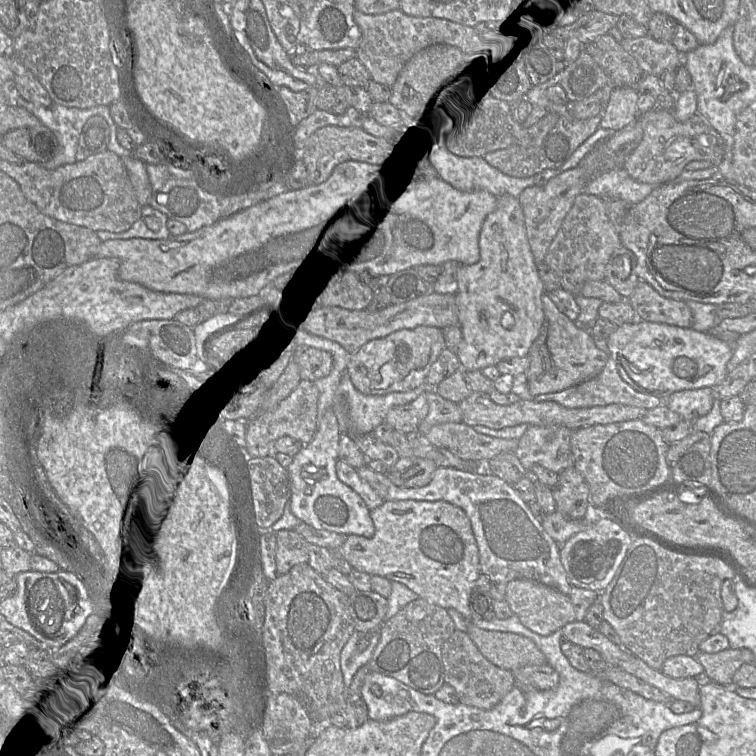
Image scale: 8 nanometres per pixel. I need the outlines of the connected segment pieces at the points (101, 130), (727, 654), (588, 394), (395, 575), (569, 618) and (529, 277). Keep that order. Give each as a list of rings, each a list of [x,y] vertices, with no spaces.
[[[99,115],[90,117],[79,136],[76,161],[106,151],[109,140],[110,129],[105,119]]]
[[[747,648],[726,650],[717,653],[700,651],[697,660],[703,665],[705,675],[719,685],[733,684],[735,672],[746,663],[753,663],[753,653]]]
[[[610,357],[602,371],[594,378],[560,392],[535,396],[533,400],[535,402],[555,402],[566,408],[589,408],[595,406],[606,406],[609,404],[623,404],[645,409],[653,409],[665,404],[660,398],[642,394],[629,386],[621,378],[614,360]]]
[[[395,500],[384,501],[370,511],[370,517],[375,527],[373,537],[348,535],[338,550],[330,551],[341,555],[353,570],[400,582],[419,598],[445,609],[453,608],[464,618],[471,620],[470,595],[481,570],[478,546],[466,513],[460,507],[445,501]]]
[[[515,579],[506,585],[505,601],[523,626],[541,636],[548,636],[567,623],[576,621],[575,610],[568,595],[530,579]]]
[[[507,194],[497,197],[496,209],[483,222],[479,249],[480,260],[476,264],[460,265],[457,271],[458,290],[455,297],[458,325],[462,330],[457,356],[464,372],[482,370],[504,360],[526,357],[545,319],[542,304],[544,285],[527,239],[525,218],[518,198]]]

